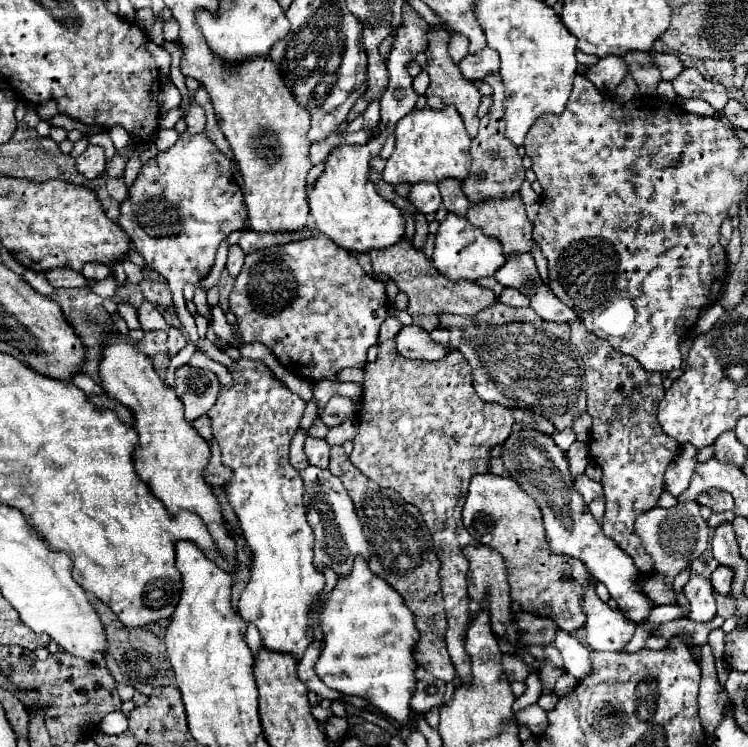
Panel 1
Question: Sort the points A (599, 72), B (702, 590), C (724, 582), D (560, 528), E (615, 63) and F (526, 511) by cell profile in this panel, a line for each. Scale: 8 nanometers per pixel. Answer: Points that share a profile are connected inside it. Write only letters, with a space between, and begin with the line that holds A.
A E
B
C
D
F

